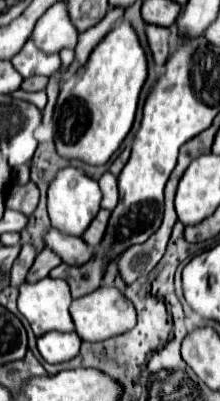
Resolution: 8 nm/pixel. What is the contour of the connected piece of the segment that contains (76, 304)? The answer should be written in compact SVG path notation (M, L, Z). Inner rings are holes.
M97 288L97 292L73 300L71 316L81 340L101 342L133 328L135 308L117 288Z

